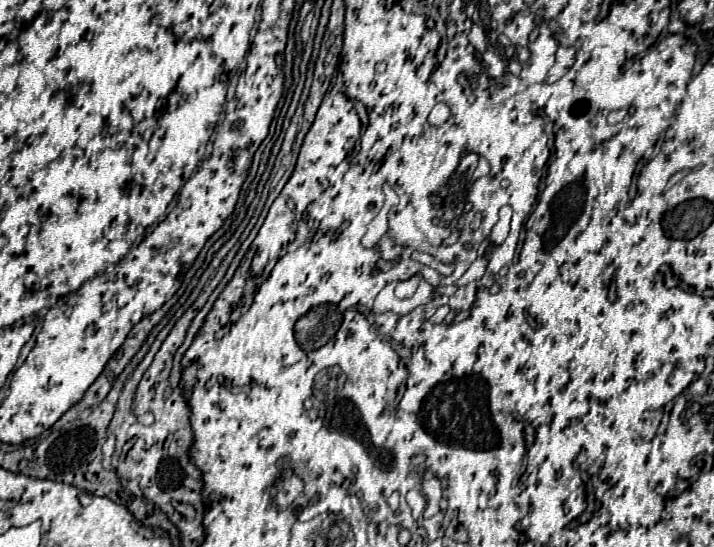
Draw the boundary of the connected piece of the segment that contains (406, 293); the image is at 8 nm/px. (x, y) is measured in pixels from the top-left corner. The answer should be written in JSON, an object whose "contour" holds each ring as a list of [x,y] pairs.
{"contour":[[[417,274],[408,280],[399,281],[395,289],[396,296],[400,299],[406,299],[411,297],[416,291],[420,280],[422,279],[422,276]]]}

